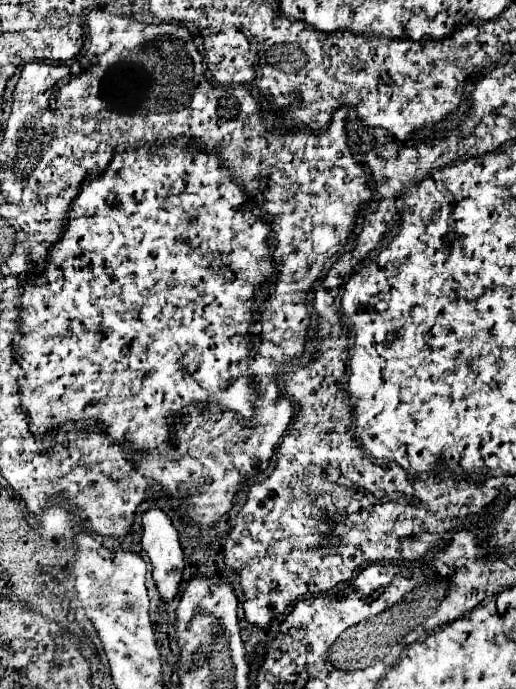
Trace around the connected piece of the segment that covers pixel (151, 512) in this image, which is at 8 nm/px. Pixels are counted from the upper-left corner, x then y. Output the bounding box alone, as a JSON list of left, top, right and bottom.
[142,506,184,600]

